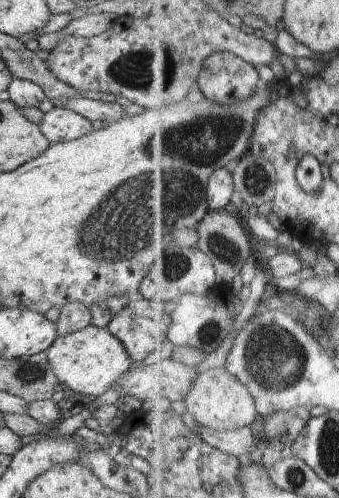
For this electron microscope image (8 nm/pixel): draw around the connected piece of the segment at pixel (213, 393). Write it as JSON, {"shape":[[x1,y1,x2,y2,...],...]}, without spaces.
{"shape":[[226,366,200,373,193,390,181,405,192,423,215,430,235,430,253,424,259,418,259,407,251,389]]}

